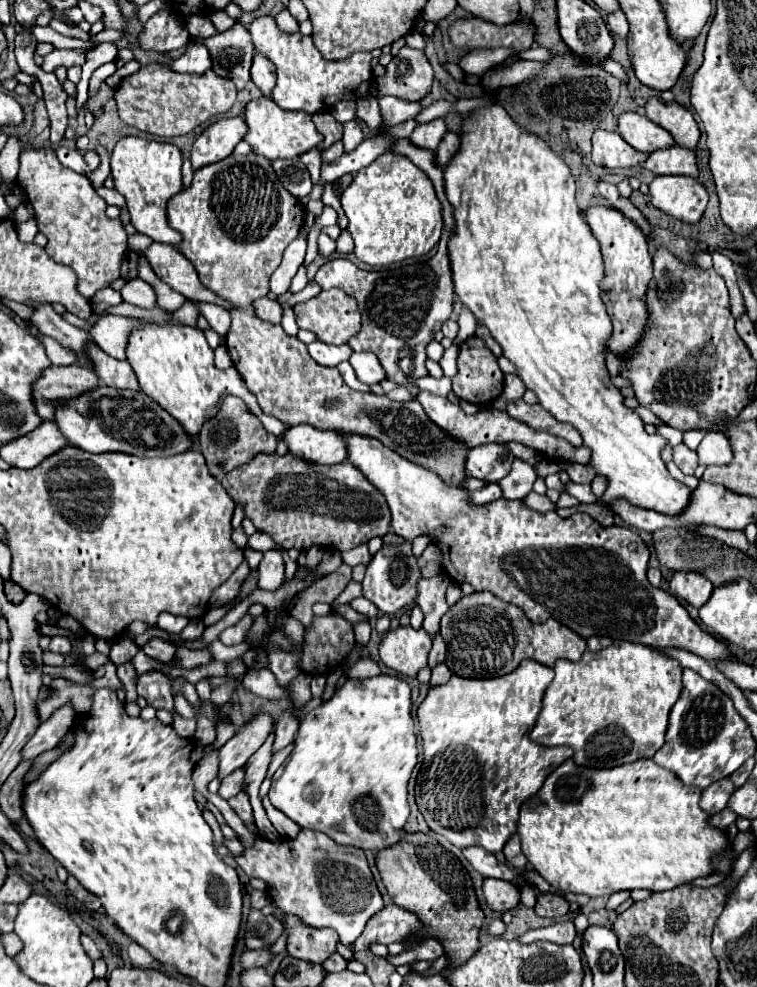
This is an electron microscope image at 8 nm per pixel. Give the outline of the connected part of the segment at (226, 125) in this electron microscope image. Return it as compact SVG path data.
M243 116L213 122L195 140L195 144L191 148L193 170L199 170L207 164L215 164L215 162L227 158L233 152L233 148L243 140L245 132L247 132L247 126L243 122Z

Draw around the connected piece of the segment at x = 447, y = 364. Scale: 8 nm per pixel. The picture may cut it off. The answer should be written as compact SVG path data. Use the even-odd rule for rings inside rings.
M451 346L445 350L443 358L441 358L441 368L443 368L444 376L447 378L453 378L457 374L457 354L459 354L459 348L457 346Z

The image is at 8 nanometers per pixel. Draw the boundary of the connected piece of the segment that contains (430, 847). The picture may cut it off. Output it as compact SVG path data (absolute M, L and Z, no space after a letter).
M405 834L397 844L375 852L375 866L393 902L421 918L425 930L419 936L435 936L451 956L451 966L463 964L479 950L479 928L483 912L477 904L471 878L463 864L445 850L431 834Z

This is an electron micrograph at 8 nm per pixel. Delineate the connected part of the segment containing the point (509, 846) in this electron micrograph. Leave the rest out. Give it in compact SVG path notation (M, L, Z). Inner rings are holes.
M511 836L507 840L507 844L503 846L503 854L505 854L507 864L517 868L517 870L523 870L527 866L527 860L523 858L523 852L519 852L519 838L517 836Z

